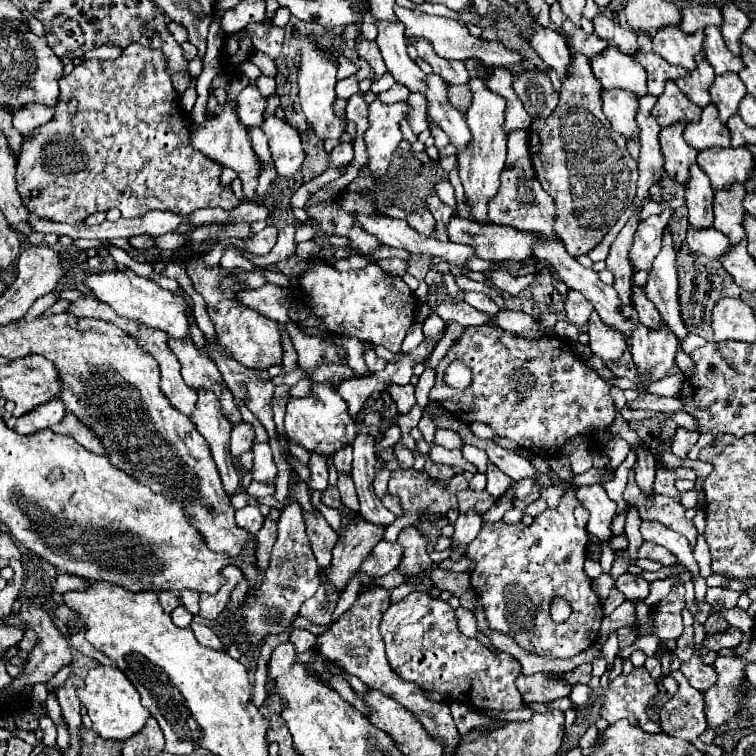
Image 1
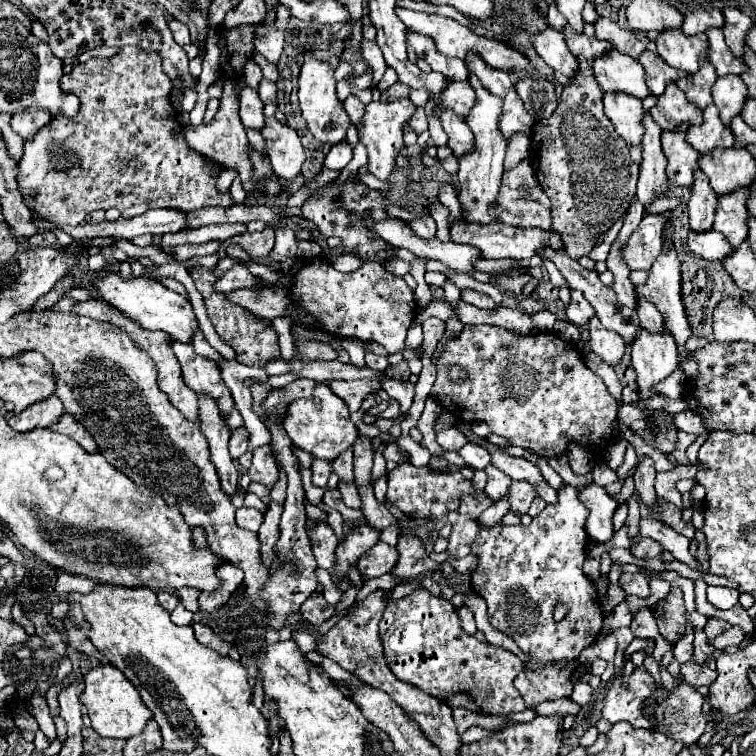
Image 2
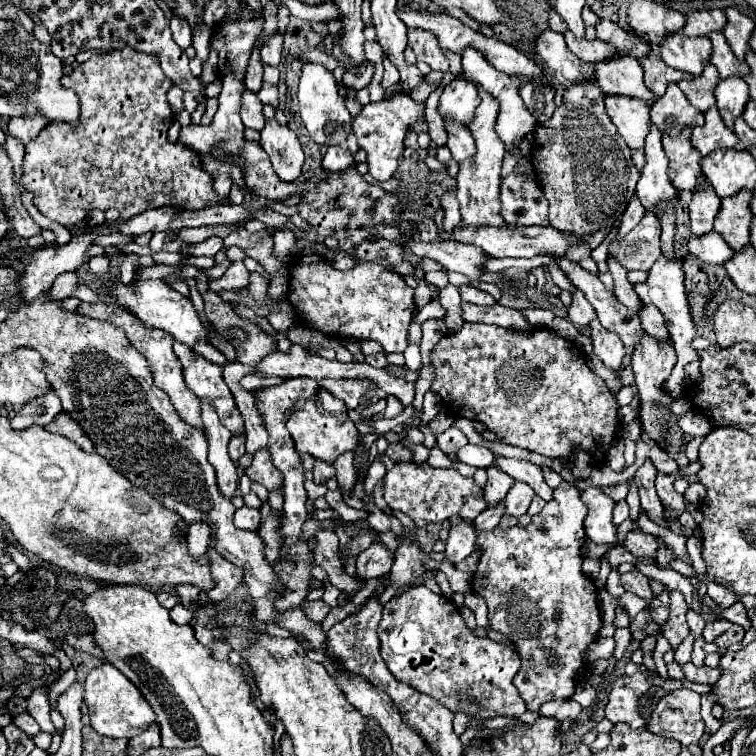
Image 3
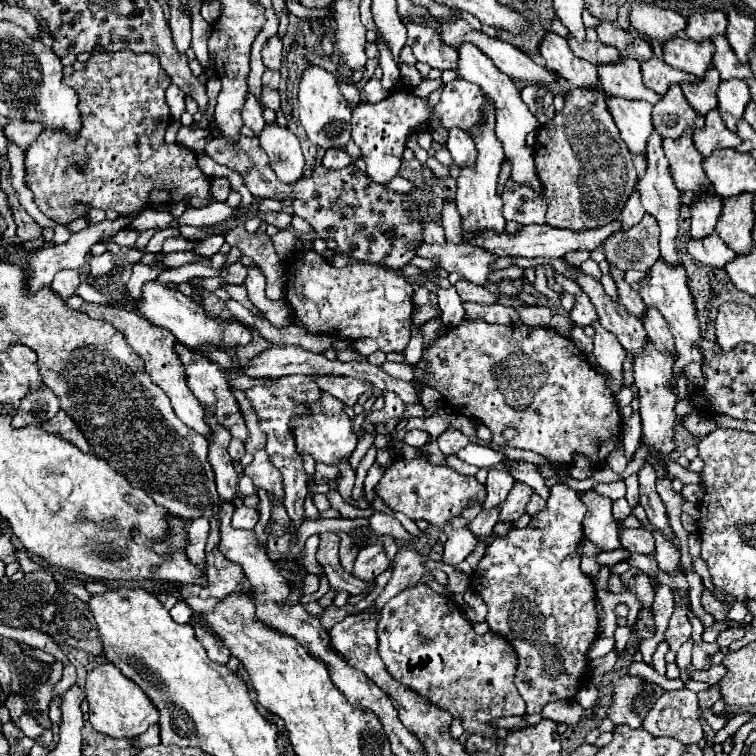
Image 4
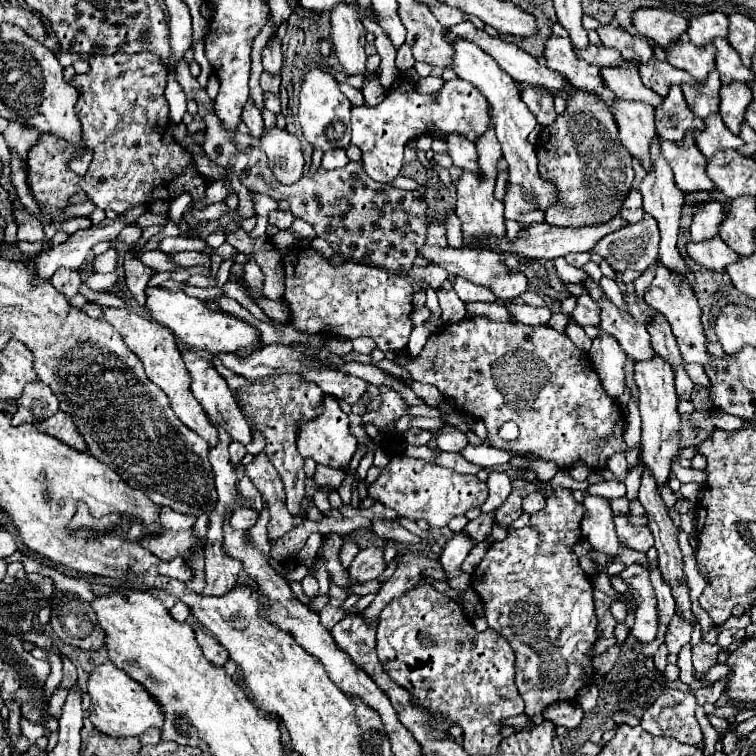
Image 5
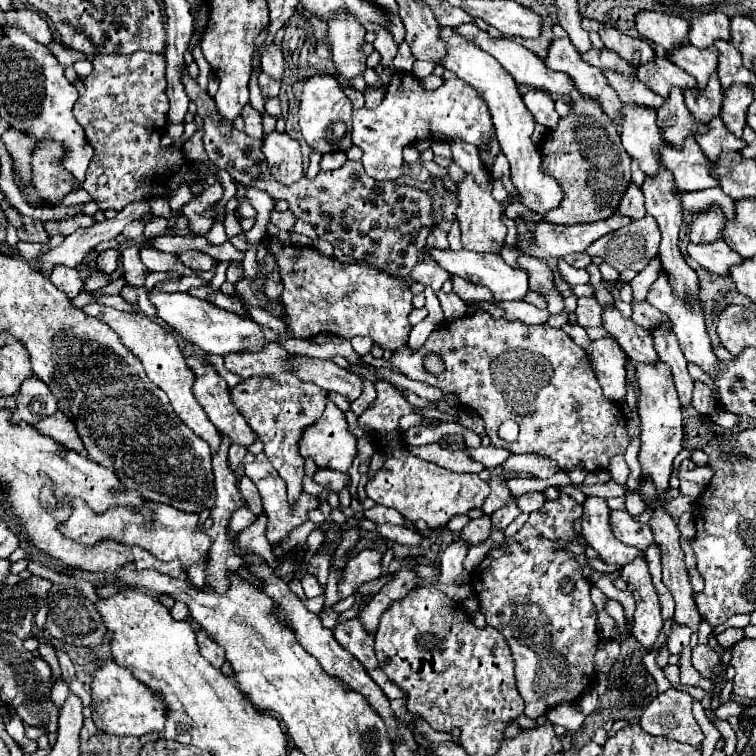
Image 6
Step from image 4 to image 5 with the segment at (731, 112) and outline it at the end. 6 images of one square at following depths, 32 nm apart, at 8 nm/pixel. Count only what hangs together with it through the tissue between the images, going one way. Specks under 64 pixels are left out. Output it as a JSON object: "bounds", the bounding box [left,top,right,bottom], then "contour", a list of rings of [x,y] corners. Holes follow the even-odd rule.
{"bounds":[720,82,752,134],"contour":[[[732,82],[732,84],[722,86],[720,116],[732,134],[740,134],[740,124],[744,122],[744,114],[750,102],[752,102],[752,92],[748,84]]]}

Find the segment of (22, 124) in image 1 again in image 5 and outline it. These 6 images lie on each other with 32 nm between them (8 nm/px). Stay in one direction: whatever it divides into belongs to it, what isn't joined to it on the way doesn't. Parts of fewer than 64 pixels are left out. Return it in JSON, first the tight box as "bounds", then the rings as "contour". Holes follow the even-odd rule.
{"bounds":[2,122,38,168],"contour":[[[10,122],[2,136],[4,136],[8,148],[20,156],[20,160],[24,162],[24,168],[26,168],[28,152],[30,152],[30,148],[36,144],[38,132],[32,130],[32,128],[24,128],[24,126],[16,124],[16,122]]]}

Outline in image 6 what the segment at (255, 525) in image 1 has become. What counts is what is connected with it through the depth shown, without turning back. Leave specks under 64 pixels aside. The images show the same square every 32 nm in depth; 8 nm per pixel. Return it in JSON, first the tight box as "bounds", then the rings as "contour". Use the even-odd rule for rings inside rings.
{"bounds":[230,508,256,532],"contour":[[[238,508],[234,514],[232,514],[232,520],[230,520],[230,530],[232,532],[240,532],[244,528],[248,528],[252,522],[256,520],[256,516],[248,510],[248,508]]]}

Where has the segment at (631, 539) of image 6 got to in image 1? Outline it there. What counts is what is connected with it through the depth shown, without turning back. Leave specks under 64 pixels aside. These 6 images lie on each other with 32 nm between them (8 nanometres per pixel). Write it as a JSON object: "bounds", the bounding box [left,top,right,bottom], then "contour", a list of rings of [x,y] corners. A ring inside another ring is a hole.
{"bounds":[638,540,676,566],"contour":[[[644,540],[642,546],[638,548],[638,558],[650,558],[650,560],[658,560],[660,564],[664,566],[670,566],[670,564],[676,564],[676,556],[672,552],[668,552],[666,548],[650,542],[650,540]]]}

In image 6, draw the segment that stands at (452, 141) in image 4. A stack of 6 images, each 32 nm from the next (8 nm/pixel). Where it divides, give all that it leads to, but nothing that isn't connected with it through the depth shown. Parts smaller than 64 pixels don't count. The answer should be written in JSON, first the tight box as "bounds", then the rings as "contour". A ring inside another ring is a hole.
{"bounds":[450,142,492,184],"contour":[[[450,142],[452,146],[452,160],[470,176],[474,176],[476,184],[490,184],[492,176],[490,172],[484,168],[482,160],[480,160],[480,150],[472,144],[464,144],[464,142]]]}

